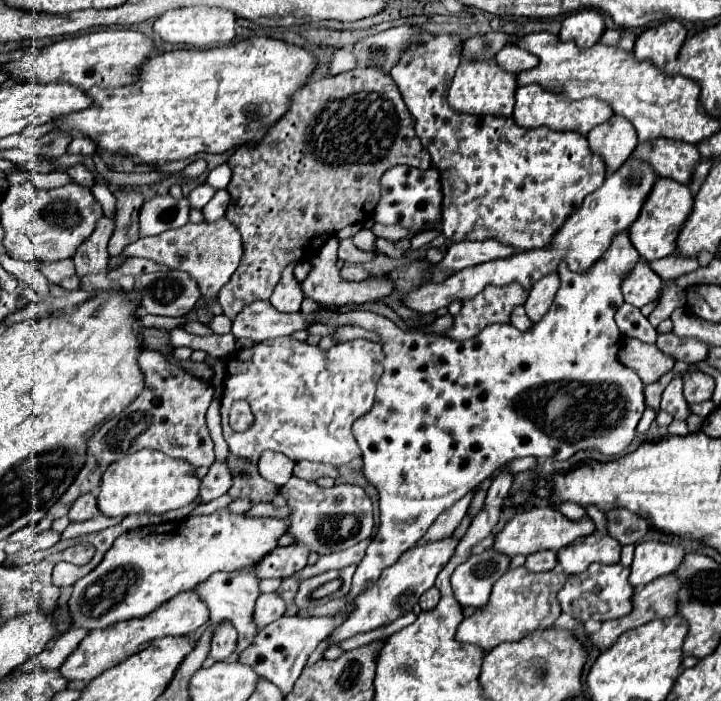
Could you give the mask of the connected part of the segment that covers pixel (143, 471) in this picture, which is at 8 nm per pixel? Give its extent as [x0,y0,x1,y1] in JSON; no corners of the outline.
[97,451,199,517]

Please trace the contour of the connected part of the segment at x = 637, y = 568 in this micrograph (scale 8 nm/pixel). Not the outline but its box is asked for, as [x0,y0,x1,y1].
[629,541,683,589]

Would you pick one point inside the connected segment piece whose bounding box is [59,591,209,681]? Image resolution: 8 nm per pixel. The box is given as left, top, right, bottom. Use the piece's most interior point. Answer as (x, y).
(103, 648)

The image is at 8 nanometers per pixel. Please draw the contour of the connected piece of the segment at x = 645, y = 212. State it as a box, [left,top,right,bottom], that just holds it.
[627,177,693,261]

